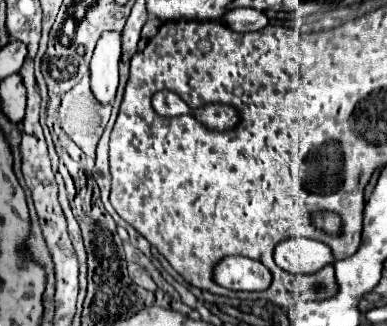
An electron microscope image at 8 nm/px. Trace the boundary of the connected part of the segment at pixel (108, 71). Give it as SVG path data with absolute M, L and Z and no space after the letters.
M102 32L92 62L90 62L90 86L98 102L112 104L118 88L118 64L122 56L122 32Z

